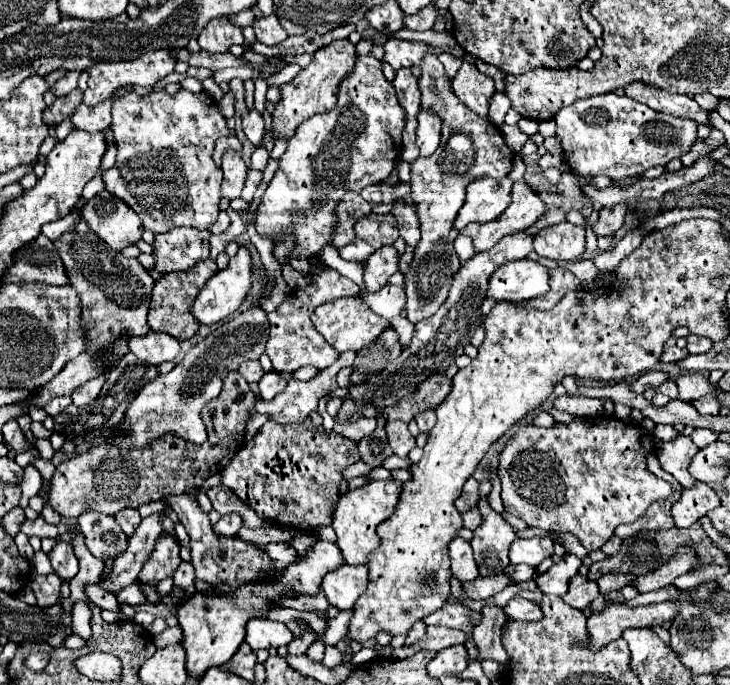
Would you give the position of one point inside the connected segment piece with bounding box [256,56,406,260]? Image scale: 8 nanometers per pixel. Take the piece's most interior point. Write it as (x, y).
(356, 144)

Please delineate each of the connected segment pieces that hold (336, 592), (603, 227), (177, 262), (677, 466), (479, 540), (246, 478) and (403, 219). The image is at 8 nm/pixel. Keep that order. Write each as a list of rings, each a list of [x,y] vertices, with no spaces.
[[[342,564],[338,570],[332,570],[322,580],[322,588],[330,604],[338,606],[340,610],[350,610],[360,594],[366,590],[368,568],[364,564],[350,566]]]
[[[626,204],[602,208],[598,220],[592,226],[594,234],[596,236],[612,236],[624,224],[624,216],[626,216]]]
[[[174,228],[156,234],[154,242],[154,270],[160,274],[190,270],[196,262],[210,254],[210,232],[198,228]]]
[[[678,434],[674,440],[664,442],[658,448],[658,462],[662,470],[672,474],[684,488],[694,486],[694,478],[688,474],[688,462],[697,453],[697,446],[684,434]]]
[[[488,496],[478,500],[478,510],[482,514],[482,524],[474,530],[472,548],[480,576],[500,574],[504,566],[510,564],[508,548],[516,540],[514,528],[490,506]]]
[[[310,420],[300,426],[288,426],[280,422],[266,422],[258,434],[246,442],[246,446],[232,458],[232,462],[220,470],[222,486],[232,490],[244,504],[248,504],[260,518],[272,520],[276,524],[290,524],[290,528],[298,532],[314,532],[332,522],[334,504],[340,498],[338,484],[342,480],[342,472],[346,466],[360,460],[356,442],[332,432],[326,434],[324,428],[312,426]]]
[[[396,204],[396,208],[392,210],[398,218],[398,230],[400,230],[400,236],[404,238],[404,242],[412,248],[416,248],[418,240],[420,240],[420,222],[418,222],[418,216],[416,212],[412,212],[410,206],[406,204]]]

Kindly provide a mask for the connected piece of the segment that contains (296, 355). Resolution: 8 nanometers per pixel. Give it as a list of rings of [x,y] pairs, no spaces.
[[[324,270],[320,278],[314,278],[312,284],[306,290],[294,290],[288,294],[288,298],[280,304],[280,308],[272,314],[268,314],[270,320],[270,338],[266,342],[266,354],[270,356],[276,372],[294,372],[302,366],[314,366],[318,370],[330,366],[336,362],[340,354],[324,342],[324,338],[314,330],[312,326],[312,312],[324,302],[342,298],[342,296],[356,296],[360,292],[360,286],[344,276],[340,276],[336,270]]]

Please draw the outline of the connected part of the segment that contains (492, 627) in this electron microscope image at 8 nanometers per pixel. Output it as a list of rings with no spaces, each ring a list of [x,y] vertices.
[[[486,604],[482,610],[482,620],[474,630],[474,642],[480,648],[480,658],[494,658],[498,660],[498,664],[502,668],[506,668],[506,660],[508,656],[504,654],[502,642],[500,642],[500,634],[502,634],[502,626],[506,624],[506,616],[504,610],[496,604]]]

